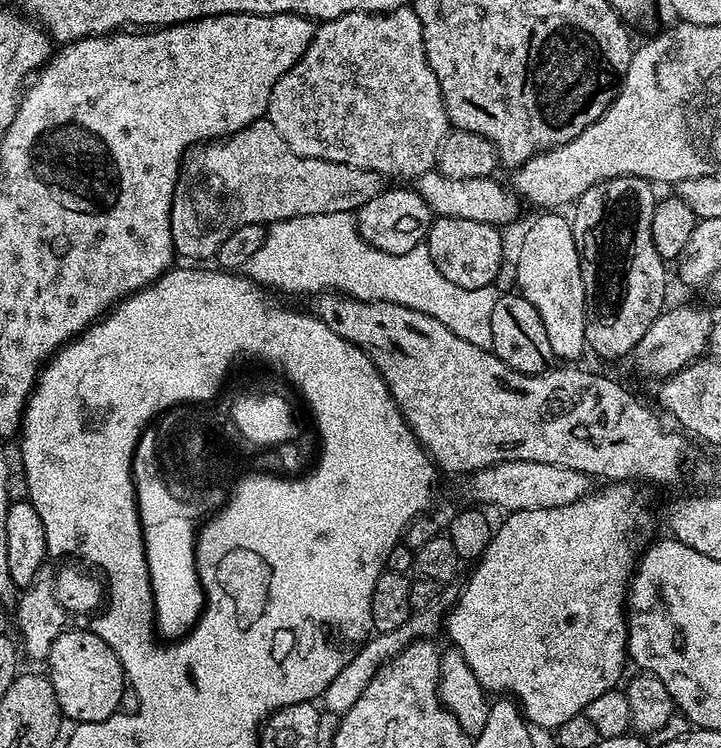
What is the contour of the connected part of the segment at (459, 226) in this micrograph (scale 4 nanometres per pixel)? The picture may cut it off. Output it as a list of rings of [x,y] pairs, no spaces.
[[[436,216],[428,229],[426,247],[430,258],[434,258],[434,266],[442,270],[442,278],[454,282],[454,286],[474,290],[497,283],[496,275],[504,264],[504,240],[500,232],[495,224],[474,222],[470,218]]]

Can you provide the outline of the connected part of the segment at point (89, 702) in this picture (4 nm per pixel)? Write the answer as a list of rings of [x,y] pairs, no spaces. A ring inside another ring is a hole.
[[[87,627],[71,628],[54,638],[46,661],[46,675],[54,686],[61,713],[67,719],[69,716],[76,724],[99,726],[106,718],[115,716],[123,705],[120,703],[124,700],[124,688],[126,692],[124,667],[118,654],[114,654],[96,632]]]

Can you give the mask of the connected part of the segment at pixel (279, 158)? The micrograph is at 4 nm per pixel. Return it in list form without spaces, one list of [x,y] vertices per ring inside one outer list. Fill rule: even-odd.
[[[261,118],[259,120],[255,120],[250,126],[246,126],[242,130],[238,130],[232,136],[221,138],[215,142],[205,142],[197,147],[188,149],[188,151],[184,153],[184,158],[180,161],[180,177],[178,178],[178,182],[176,183],[176,189],[174,190],[174,198],[172,199],[172,213],[170,214],[170,224],[172,226],[172,241],[174,242],[174,246],[176,247],[176,256],[180,258],[182,258],[182,256],[185,256],[185,258],[188,259],[185,261],[188,262],[208,262],[208,259],[211,261],[213,257],[215,257],[216,251],[222,246],[222,242],[226,242],[226,238],[230,238],[230,234],[234,230],[238,230],[238,226],[250,226],[251,224],[262,224],[267,226],[269,224],[273,224],[274,222],[278,222],[279,220],[285,220],[286,218],[298,218],[299,216],[305,216],[306,214],[334,214],[335,212],[355,213],[357,208],[361,208],[362,205],[364,205],[366,202],[370,202],[370,198],[374,198],[380,192],[385,191],[385,188],[385,177],[381,176],[378,172],[371,172],[370,170],[366,170],[365,168],[350,166],[349,164],[343,164],[342,162],[330,162],[329,160],[306,158],[305,156],[294,154],[294,150],[290,150],[290,146],[282,138],[282,134],[278,134],[278,130],[274,130],[274,126],[270,123],[270,121],[267,120],[267,118]]]

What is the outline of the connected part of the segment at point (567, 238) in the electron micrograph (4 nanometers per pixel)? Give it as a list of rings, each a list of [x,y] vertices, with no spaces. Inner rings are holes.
[[[540,214],[529,226],[516,256],[516,284],[520,287],[517,288],[519,295],[526,297],[530,306],[538,310],[550,338],[553,357],[560,362],[572,362],[575,356],[586,352],[586,273],[569,217],[560,215],[564,214]]]

